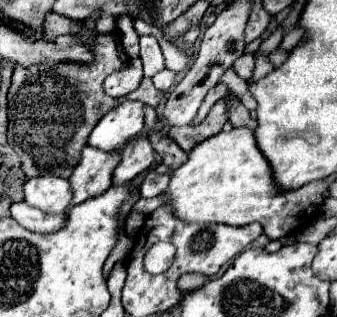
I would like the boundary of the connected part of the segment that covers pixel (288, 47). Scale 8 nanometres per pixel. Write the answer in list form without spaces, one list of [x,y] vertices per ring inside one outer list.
[[[300,29],[288,31],[288,33],[284,35],[284,39],[282,39],[282,43],[280,43],[278,49],[282,49],[282,51],[292,51],[292,49],[296,47],[296,43],[298,43],[300,37],[302,37],[302,31],[300,31]]]

